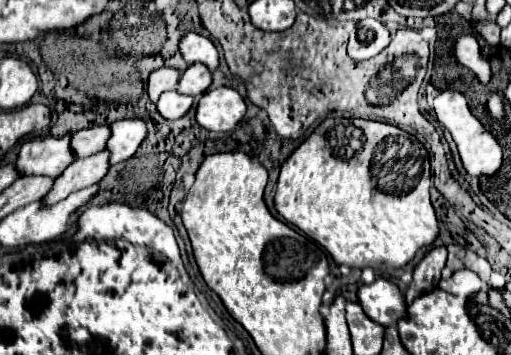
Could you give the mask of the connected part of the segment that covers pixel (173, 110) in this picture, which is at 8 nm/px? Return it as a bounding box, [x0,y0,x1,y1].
[156,91,194,119]

